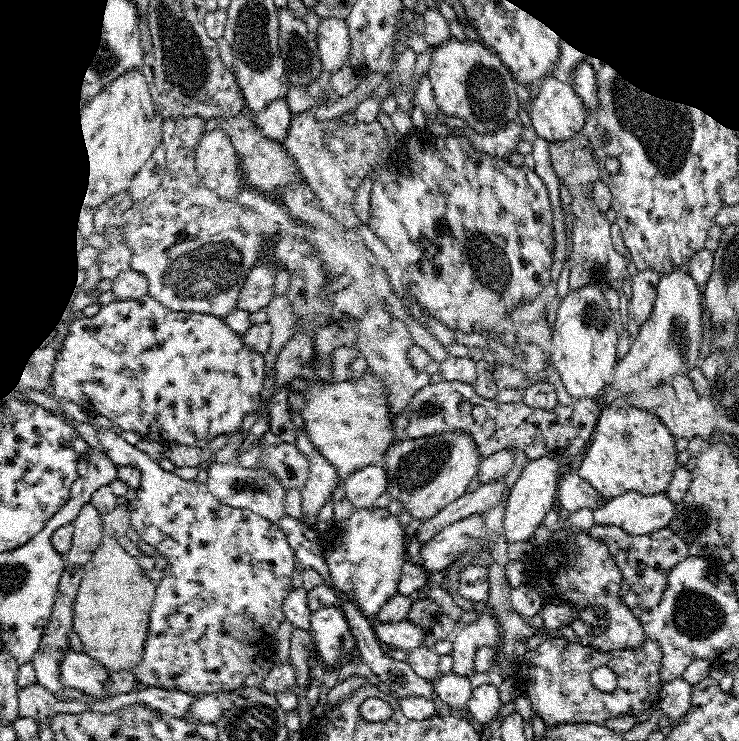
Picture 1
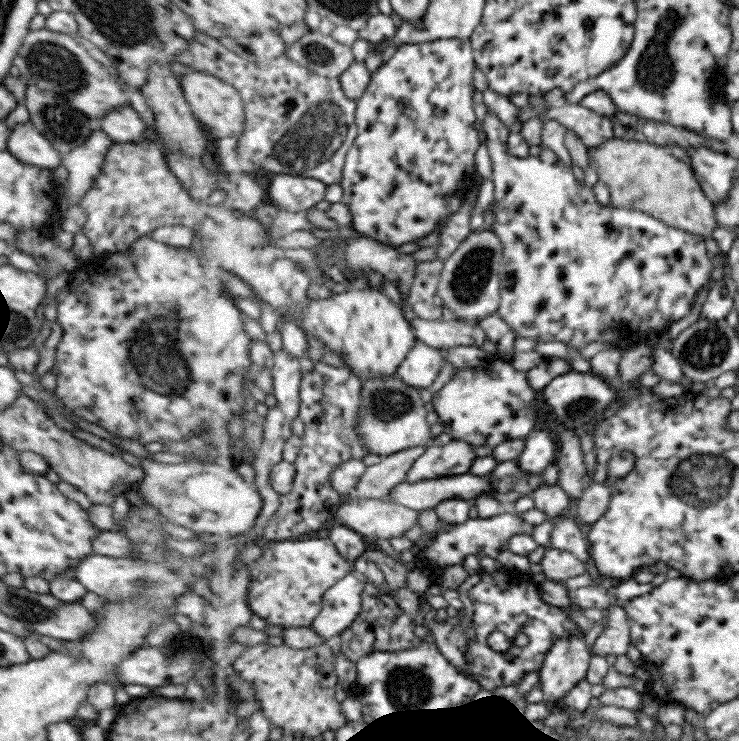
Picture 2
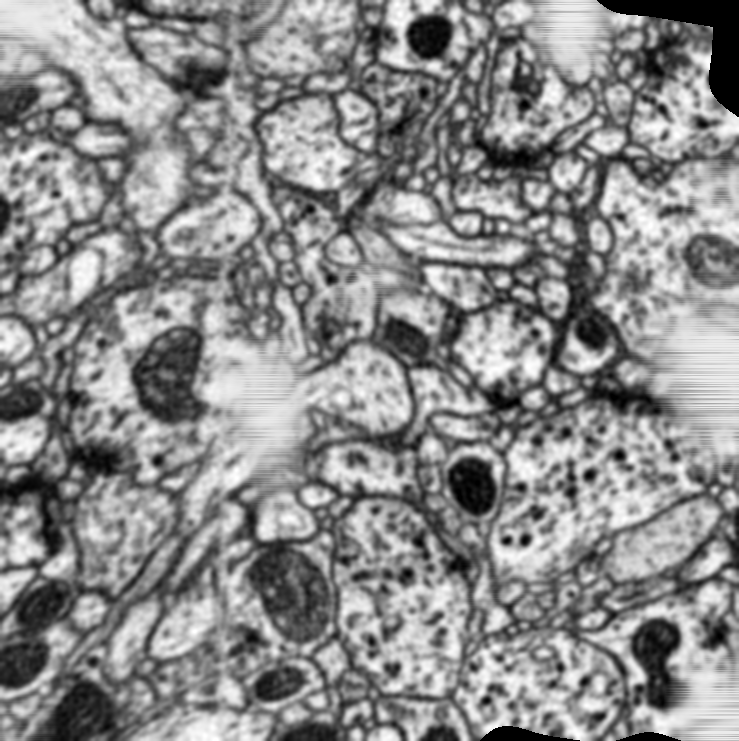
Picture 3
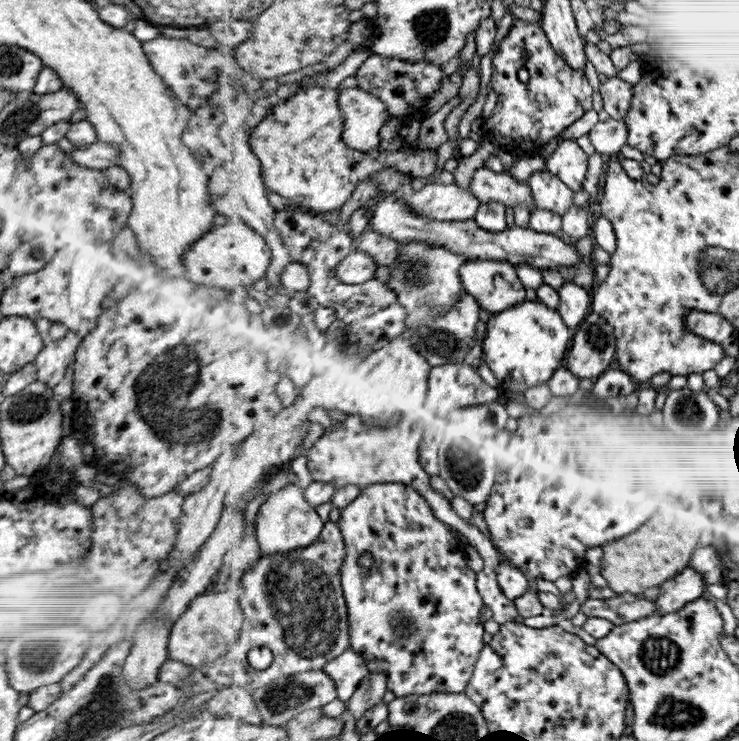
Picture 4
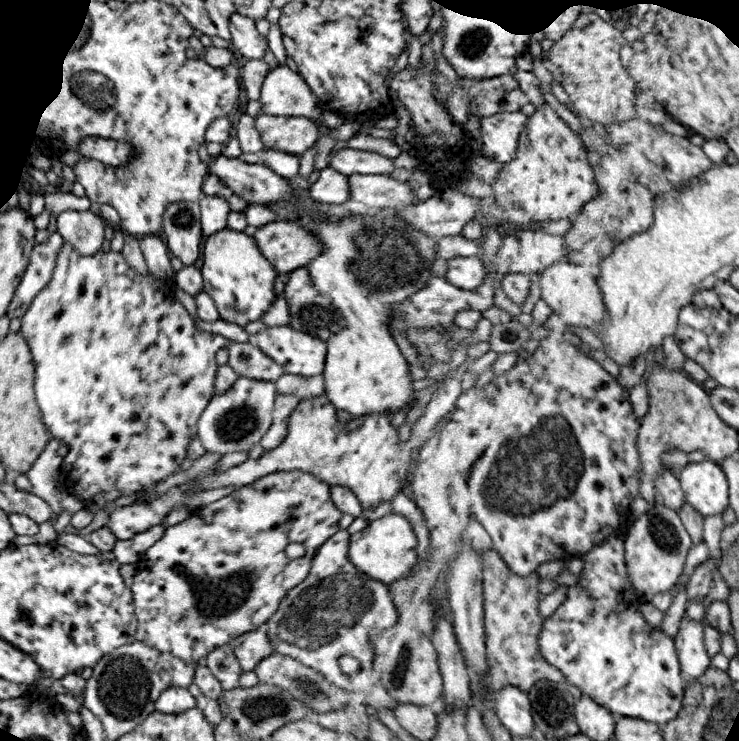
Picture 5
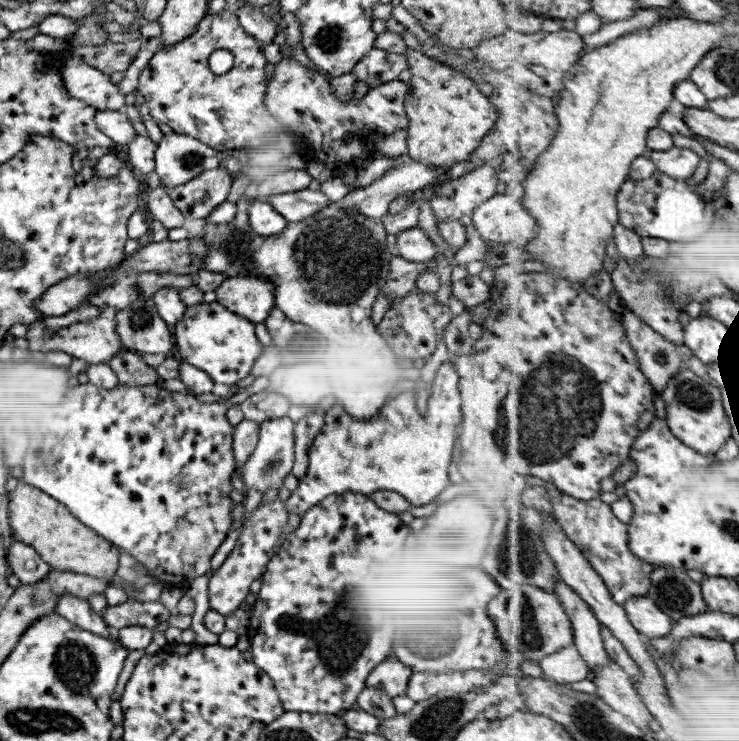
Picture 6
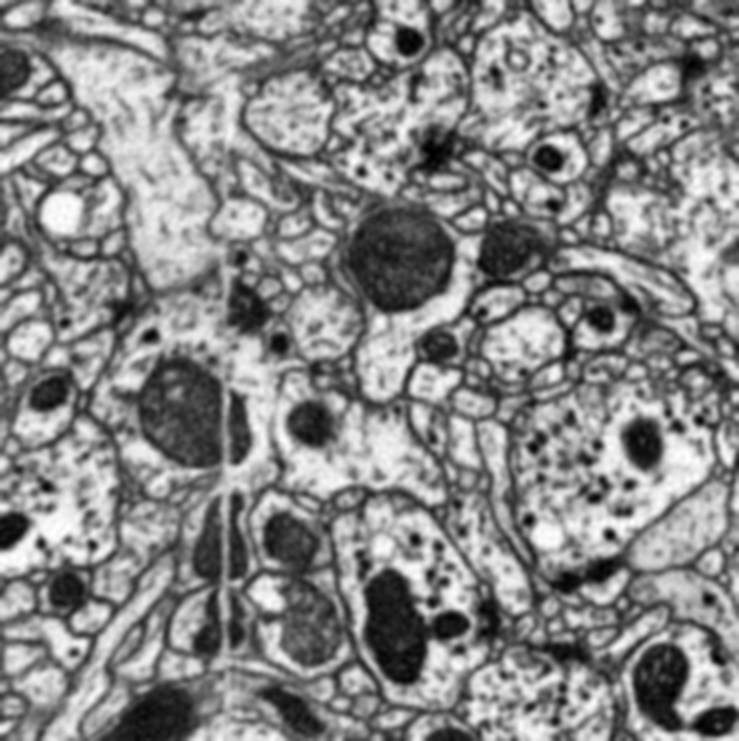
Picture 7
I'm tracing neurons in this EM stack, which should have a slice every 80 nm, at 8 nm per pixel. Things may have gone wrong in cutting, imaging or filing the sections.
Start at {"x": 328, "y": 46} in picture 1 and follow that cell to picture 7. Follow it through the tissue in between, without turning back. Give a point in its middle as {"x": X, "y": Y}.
{"x": 17, "y": 599}

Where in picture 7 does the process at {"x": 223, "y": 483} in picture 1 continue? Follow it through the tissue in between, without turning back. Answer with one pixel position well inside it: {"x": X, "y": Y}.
{"x": 462, "y": 448}

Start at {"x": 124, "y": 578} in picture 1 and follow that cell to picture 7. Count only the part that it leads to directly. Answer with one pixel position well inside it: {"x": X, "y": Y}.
{"x": 700, "y": 522}

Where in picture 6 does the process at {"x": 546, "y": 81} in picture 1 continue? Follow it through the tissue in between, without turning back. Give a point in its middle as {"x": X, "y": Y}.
{"x": 713, "y": 341}

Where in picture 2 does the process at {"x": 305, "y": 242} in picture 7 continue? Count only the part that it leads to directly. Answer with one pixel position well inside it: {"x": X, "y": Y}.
{"x": 343, "y": 481}

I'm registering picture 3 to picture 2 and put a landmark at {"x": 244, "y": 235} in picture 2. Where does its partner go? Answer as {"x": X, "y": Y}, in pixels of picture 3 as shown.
{"x": 246, "y": 468}

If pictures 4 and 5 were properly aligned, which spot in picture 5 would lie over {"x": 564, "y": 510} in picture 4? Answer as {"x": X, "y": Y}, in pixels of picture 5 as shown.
{"x": 110, "y": 417}

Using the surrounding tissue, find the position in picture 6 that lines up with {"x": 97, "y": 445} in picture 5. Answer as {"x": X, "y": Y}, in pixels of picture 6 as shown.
{"x": 165, "y": 533}

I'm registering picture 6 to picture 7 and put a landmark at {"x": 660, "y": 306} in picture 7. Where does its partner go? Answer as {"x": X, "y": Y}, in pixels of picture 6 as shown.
{"x": 78, "y": 306}

